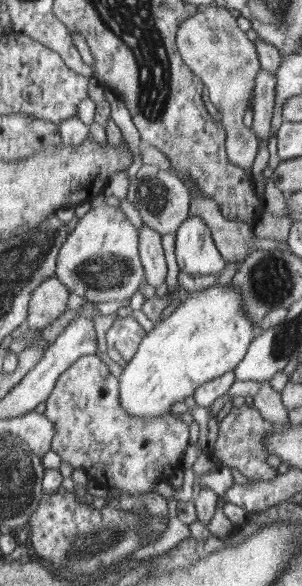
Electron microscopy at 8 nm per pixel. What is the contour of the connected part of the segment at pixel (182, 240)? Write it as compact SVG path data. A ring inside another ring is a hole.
M188 217L176 233L175 256L180 270L193 276L218 277L224 259L212 239L211 231L199 217Z

